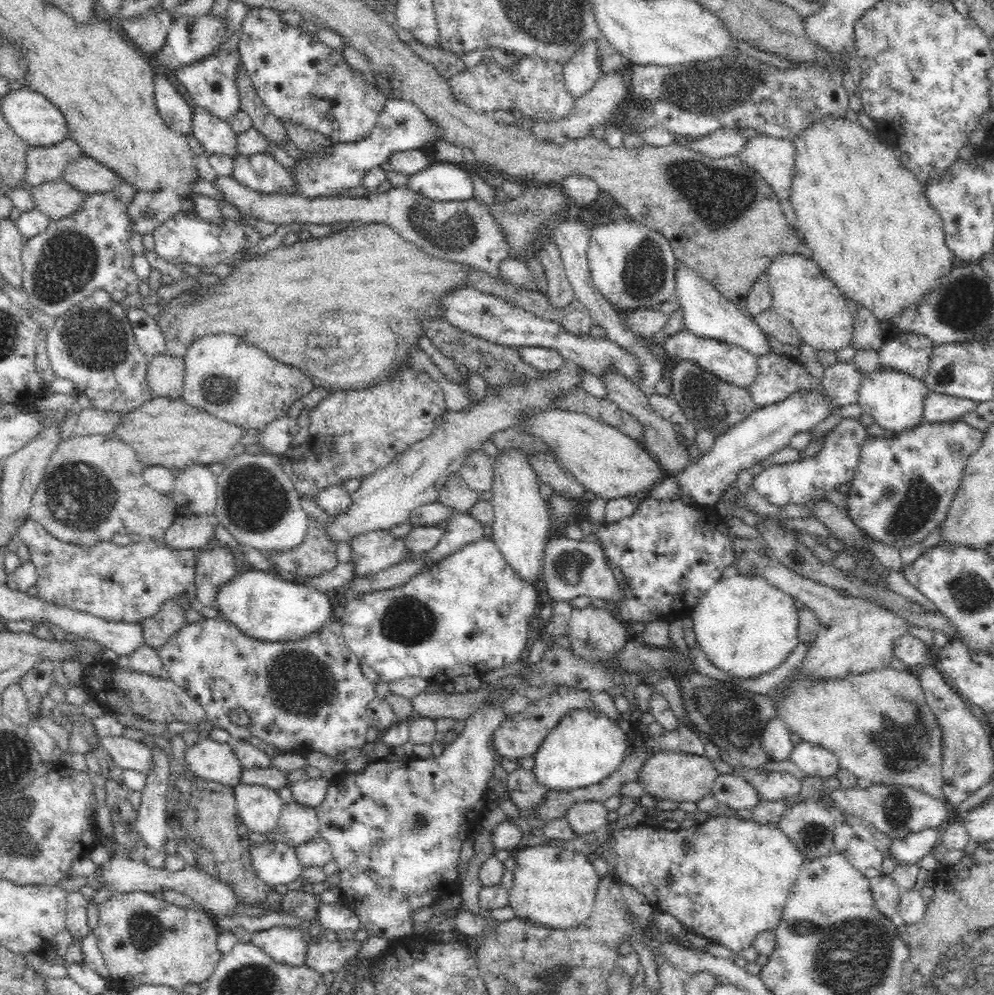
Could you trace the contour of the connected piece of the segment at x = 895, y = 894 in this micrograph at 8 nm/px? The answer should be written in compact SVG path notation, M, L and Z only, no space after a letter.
M883 873L869 880L876 908L889 918L896 927L904 922L899 915L899 900L902 890L894 883L891 876Z

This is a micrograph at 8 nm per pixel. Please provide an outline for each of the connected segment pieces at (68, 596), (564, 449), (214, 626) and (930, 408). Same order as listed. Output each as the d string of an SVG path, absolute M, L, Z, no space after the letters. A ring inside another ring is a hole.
M30 518L24 520L16 536L30 549L31 561L37 572L37 597L44 602L66 606L110 623L140 623L161 612L162 606L168 600L191 608L199 606L195 590L195 566L199 553L197 549L173 549L168 547L162 538L143 538L135 543L130 541L125 546L116 545L111 540L101 540L88 547L82 547L54 538L41 524Z
M556 408L527 417L520 425L526 427L528 435L542 439L547 450L554 451L561 468L572 472L579 484L605 500L630 494L642 496L666 479L666 472L642 442L587 415Z
M333 617L331 620L323 624L317 631L305 636L304 639L284 642L266 642L256 640L246 636L236 625L231 624L228 620L221 618L205 618L202 622L194 622L194 624L185 624L170 636L168 642L161 647L157 647L157 653L162 661L163 669L167 672L167 678L173 680L179 687L182 687L192 699L204 707L206 711L206 721L211 722L213 728L222 728L230 733L231 740L245 740L256 736L272 746L279 748L281 752L307 752L318 751L323 752L326 756L335 757L342 754L350 748L362 747L366 743L366 732L368 732L369 722L367 719L368 703L376 696L374 684L368 681L360 670L362 664L358 657L348 648L343 635L343 624L340 620ZM242 709L248 713L249 725L242 726L230 721L228 714L231 710Z
M930 392L923 402L923 420L928 423L958 421L977 406L974 400L942 395L938 392Z

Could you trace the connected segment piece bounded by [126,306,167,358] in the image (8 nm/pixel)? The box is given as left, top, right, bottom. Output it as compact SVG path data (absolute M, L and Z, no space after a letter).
M142 306L126 307L126 313L140 351L147 358L167 354L165 339L155 317Z

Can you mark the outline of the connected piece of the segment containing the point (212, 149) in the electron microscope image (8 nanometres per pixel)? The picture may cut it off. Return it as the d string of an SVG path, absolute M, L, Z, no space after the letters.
M200 106L192 108L191 133L209 155L223 154L233 159L240 155L236 149L237 133L227 121L212 116Z

